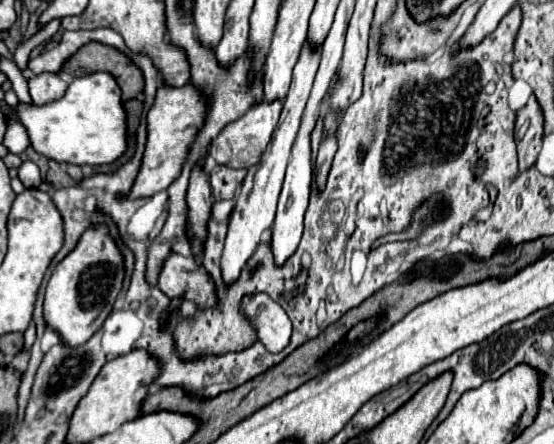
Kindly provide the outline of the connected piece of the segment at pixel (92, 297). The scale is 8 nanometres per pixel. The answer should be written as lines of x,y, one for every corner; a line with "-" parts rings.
97,224
97,226
89,226
77,246
55,266
53,276
47,284
47,292
45,292
45,320
49,326
53,326
63,342
67,346
81,346
85,344
105,322
105,318
109,316
121,288
123,288
123,280
125,280
125,260
123,254
115,242
115,238
109,232
107,224

